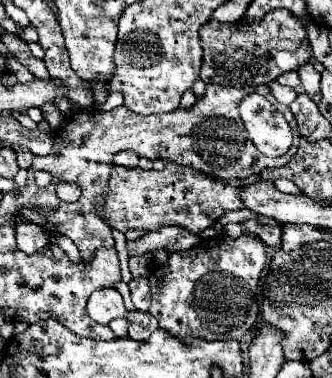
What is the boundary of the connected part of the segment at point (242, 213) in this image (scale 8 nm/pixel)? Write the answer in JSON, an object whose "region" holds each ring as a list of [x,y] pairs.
{"region":[[[241,209],[238,211],[227,211],[218,221],[223,227],[225,227],[228,223],[241,223],[245,219],[252,219],[252,218],[258,220],[260,223],[263,224],[272,226],[278,225],[280,227],[283,226],[283,224],[277,222],[272,218],[264,217],[248,209]]]}

